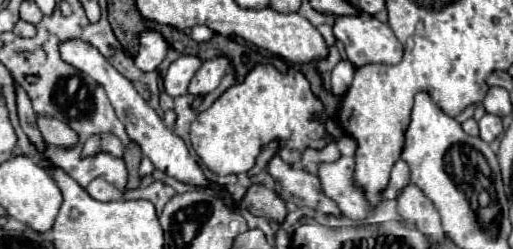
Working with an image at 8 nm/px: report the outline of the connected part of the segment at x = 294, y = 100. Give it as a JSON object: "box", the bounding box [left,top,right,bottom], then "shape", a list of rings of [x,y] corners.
{"box":[191,65,345,175],"shape":[[[257,65],[245,81],[231,85],[207,111],[199,113],[191,123],[191,145],[209,171],[215,175],[237,175],[249,171],[257,155],[271,141],[279,143],[277,155],[295,165],[305,149],[323,149],[327,137],[339,139],[345,131],[334,119],[321,121],[323,103],[313,95],[307,77],[289,67],[287,73],[277,71],[273,65]]]}

